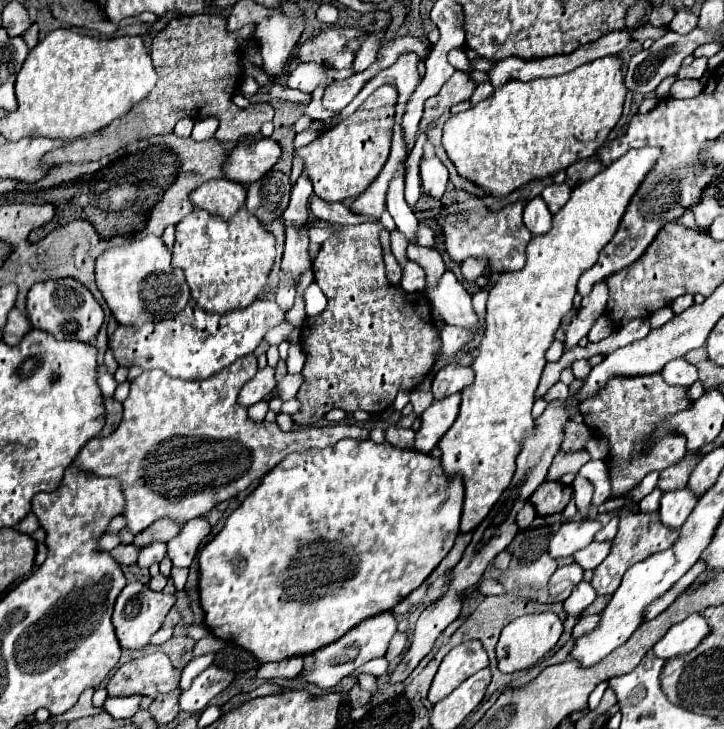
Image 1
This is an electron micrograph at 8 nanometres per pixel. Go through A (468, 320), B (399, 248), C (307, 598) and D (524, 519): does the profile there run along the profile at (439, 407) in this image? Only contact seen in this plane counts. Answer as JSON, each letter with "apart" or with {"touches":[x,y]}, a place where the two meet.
{"A":"apart","B":"apart","C":{"touches":[420,451]},"D":"apart"}

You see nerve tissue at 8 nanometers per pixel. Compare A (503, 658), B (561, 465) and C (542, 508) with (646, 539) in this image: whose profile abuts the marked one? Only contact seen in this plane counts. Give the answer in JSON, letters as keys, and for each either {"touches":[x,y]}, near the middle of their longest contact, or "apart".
{"A":"apart","B":"apart","C":"apart"}

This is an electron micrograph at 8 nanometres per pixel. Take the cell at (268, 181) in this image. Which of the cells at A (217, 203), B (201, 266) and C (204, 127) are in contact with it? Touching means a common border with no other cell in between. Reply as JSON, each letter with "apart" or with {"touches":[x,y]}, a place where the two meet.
{"A":{"touches":[246,196]},"B":{"touches":[254,216]},"C":"apart"}

